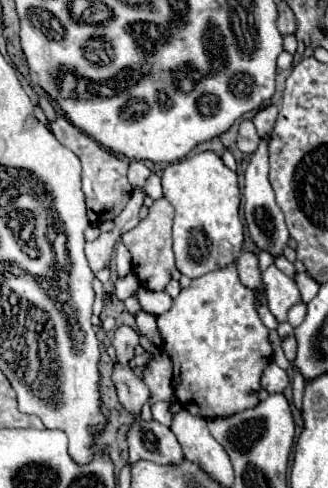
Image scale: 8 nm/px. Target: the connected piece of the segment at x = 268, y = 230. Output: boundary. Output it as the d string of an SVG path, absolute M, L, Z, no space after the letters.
M263 137L257 151L253 153L253 157L249 161L249 167L245 171L243 199L245 199L245 221L247 221L247 227L249 227L251 239L255 241L255 245L259 249L267 249L269 253L273 253L277 257L277 255L283 253L283 247L287 245L289 233L287 233L287 227L285 227L285 221L283 221L283 213L275 203L275 193L271 189L271 183L267 179L267 173L269 173L267 143L269 143L269 137Z

